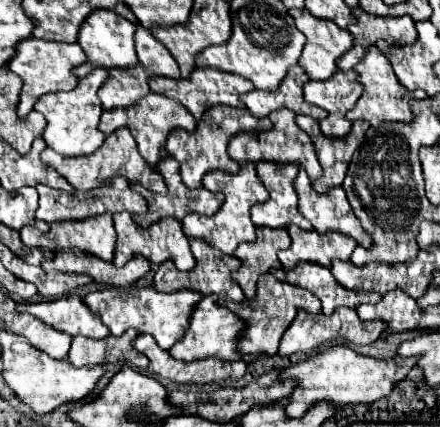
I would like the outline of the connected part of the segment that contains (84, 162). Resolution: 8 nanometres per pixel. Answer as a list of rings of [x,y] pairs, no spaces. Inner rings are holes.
[[[117,129],[111,135],[107,135],[105,143],[93,155],[85,155],[85,157],[61,157],[57,151],[53,151],[53,149],[47,147],[41,153],[41,161],[45,161],[47,165],[51,165],[53,169],[57,169],[63,177],[67,177],[67,181],[77,191],[95,189],[97,185],[103,185],[105,179],[111,179],[115,175],[125,175],[129,181],[139,181],[139,171],[141,171],[141,185],[145,189],[155,191],[155,193],[167,193],[165,179],[161,177],[161,173],[157,173],[157,167],[145,165],[143,157],[139,159],[139,149],[137,149],[137,143],[133,141],[133,135],[129,133],[129,129]]]

